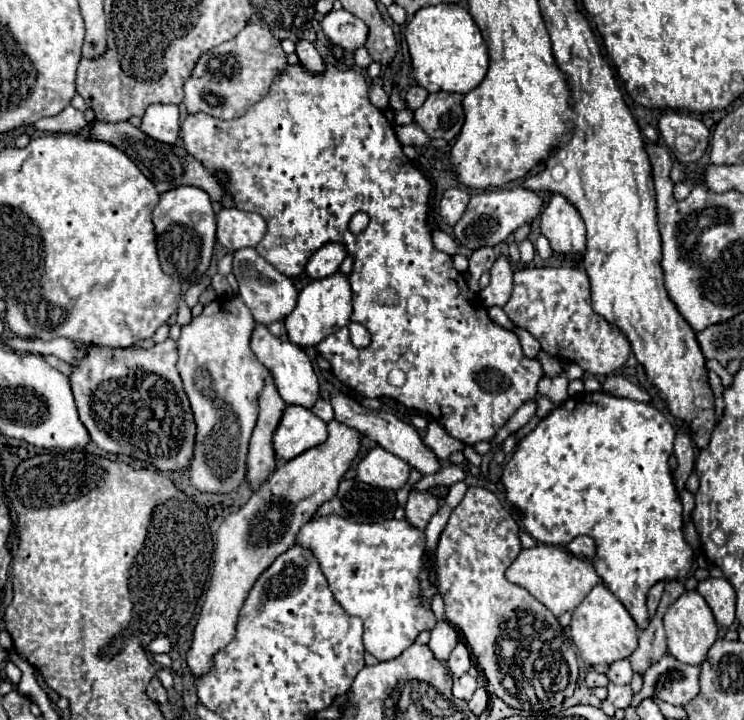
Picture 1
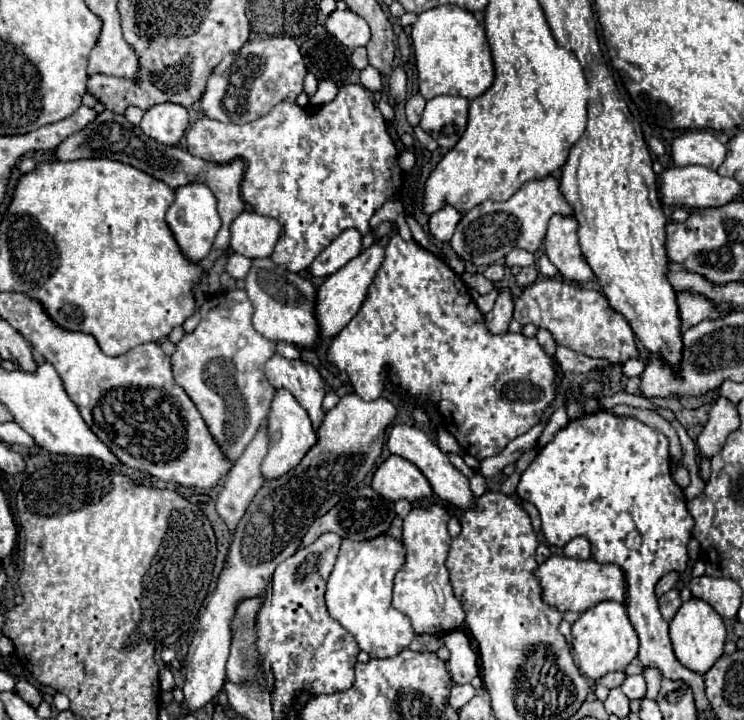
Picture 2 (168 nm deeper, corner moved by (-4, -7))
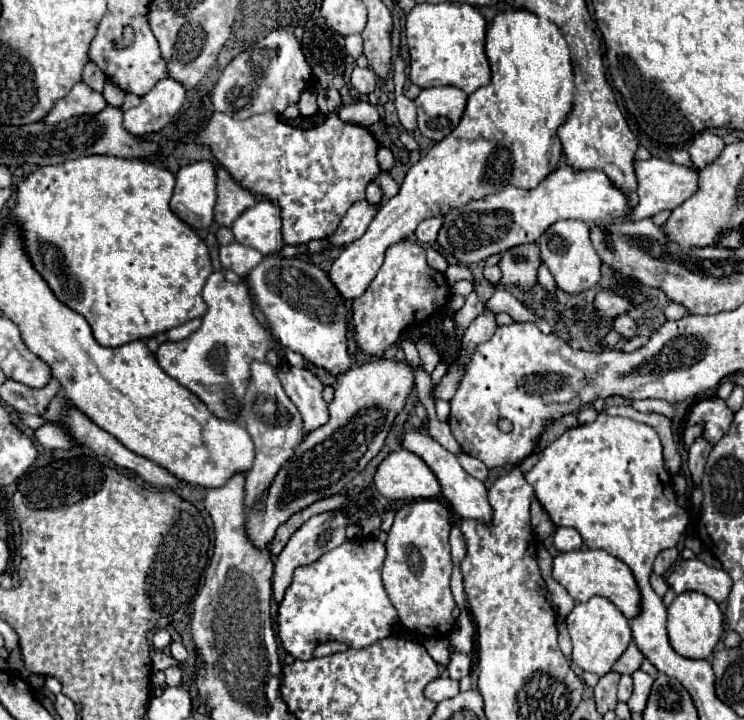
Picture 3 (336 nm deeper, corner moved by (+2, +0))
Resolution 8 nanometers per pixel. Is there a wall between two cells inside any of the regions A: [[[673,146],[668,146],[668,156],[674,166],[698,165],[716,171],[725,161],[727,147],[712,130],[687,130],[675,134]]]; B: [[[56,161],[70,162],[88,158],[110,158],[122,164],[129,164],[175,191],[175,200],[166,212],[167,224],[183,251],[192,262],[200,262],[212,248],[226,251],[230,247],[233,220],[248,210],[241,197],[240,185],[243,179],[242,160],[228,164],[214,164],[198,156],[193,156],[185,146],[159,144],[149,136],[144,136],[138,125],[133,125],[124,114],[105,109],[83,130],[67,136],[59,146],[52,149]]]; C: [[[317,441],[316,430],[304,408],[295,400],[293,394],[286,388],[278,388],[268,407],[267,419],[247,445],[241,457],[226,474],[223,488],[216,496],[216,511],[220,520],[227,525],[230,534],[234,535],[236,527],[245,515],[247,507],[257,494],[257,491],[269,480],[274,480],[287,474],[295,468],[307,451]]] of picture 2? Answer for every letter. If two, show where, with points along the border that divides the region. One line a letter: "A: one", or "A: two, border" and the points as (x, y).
A: one
B: two, border (176, 191), (185, 183), (201, 181), (214, 193), (221, 223), (213, 246)
C: two, border (265, 424), (267, 451), (259, 464), (260, 474), (265, 481)

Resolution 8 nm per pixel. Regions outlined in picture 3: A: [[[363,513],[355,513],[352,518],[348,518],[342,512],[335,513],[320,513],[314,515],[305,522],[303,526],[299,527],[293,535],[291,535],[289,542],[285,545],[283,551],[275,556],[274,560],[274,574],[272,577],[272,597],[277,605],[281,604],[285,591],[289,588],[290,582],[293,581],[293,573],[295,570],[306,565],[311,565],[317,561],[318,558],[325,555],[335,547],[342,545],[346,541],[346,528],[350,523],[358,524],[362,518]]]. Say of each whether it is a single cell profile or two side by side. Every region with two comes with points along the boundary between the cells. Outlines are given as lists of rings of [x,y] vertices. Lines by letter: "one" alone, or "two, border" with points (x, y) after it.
A: one

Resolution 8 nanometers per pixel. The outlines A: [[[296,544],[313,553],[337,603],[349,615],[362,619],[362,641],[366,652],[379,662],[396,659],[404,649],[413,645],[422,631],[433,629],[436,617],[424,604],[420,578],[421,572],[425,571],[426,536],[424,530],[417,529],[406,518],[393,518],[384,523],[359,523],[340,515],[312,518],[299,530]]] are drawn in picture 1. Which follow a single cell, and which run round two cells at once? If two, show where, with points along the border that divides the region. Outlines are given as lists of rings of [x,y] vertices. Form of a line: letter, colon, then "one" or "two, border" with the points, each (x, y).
A: one

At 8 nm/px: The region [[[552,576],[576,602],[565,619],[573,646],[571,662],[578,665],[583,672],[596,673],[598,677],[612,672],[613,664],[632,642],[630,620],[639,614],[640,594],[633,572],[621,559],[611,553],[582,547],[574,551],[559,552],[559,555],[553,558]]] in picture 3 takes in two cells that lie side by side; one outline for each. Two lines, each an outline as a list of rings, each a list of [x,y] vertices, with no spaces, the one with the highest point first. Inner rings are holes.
[[[581,549],[559,552],[552,562],[552,576],[567,590],[575,602],[601,596],[612,601],[631,620],[639,614],[640,594],[633,572],[621,559],[601,549]]]
[[[596,596],[589,601],[576,602],[565,621],[573,646],[571,662],[583,672],[596,673],[598,677],[612,672],[613,664],[632,642],[630,620],[621,613],[617,605],[605,597]]]

